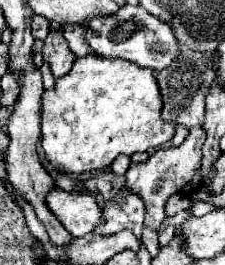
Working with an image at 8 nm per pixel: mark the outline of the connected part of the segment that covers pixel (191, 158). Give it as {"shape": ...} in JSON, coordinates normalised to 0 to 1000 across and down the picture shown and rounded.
{"shape":[[[844,487],[836,517],[818,525],[818,540],[800,555],[711,562],[676,592],[658,592],[658,608],[596,615],[569,630],[569,645],[551,653],[551,675],[560,675],[551,706],[569,706],[578,728],[613,736],[640,758],[640,774],[649,774],[644,857],[702,868],[738,819],[729,766],[756,736],[773,736],[773,728],[844,736],[853,721],[871,721],[898,698],[898,668],[880,668],[880,608],[898,592],[907,525],[916,525],[907,487]]]}

